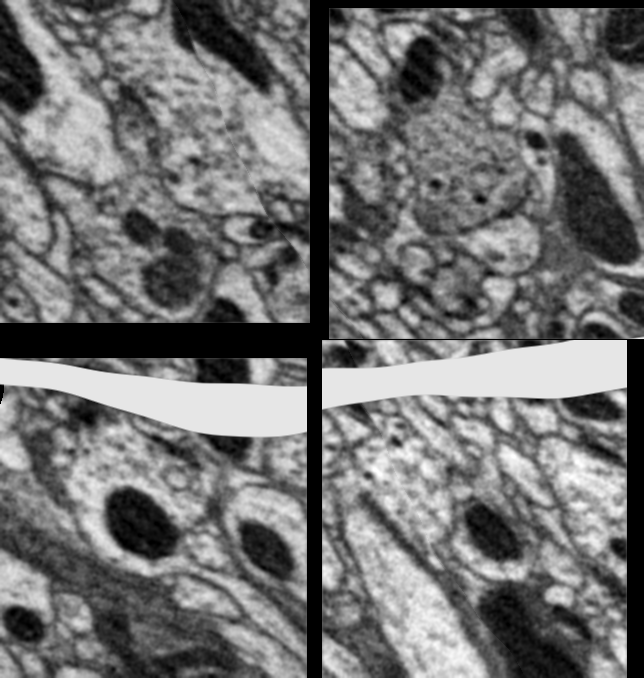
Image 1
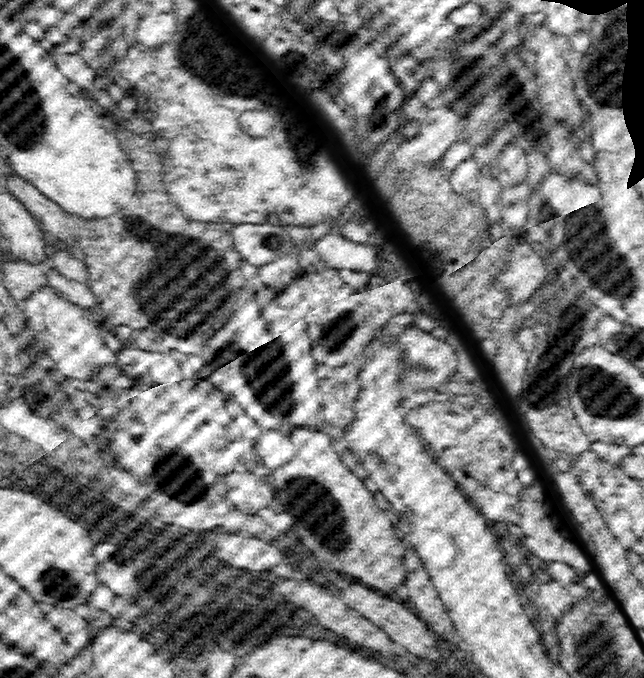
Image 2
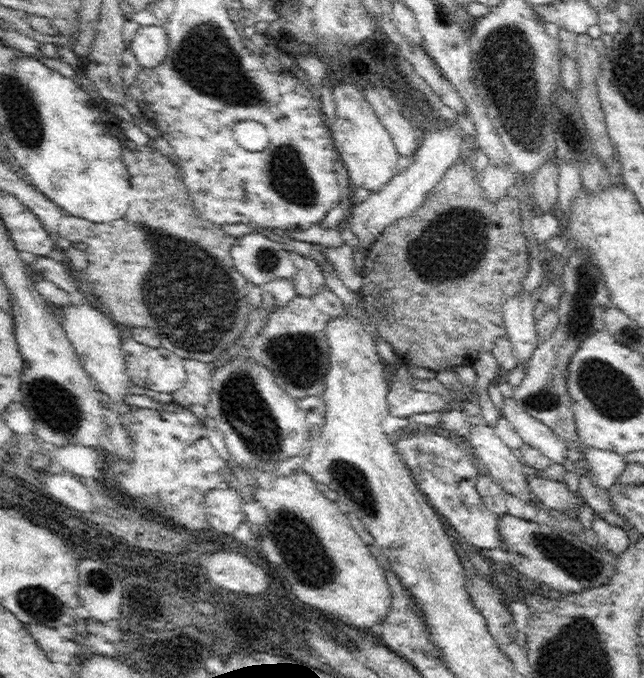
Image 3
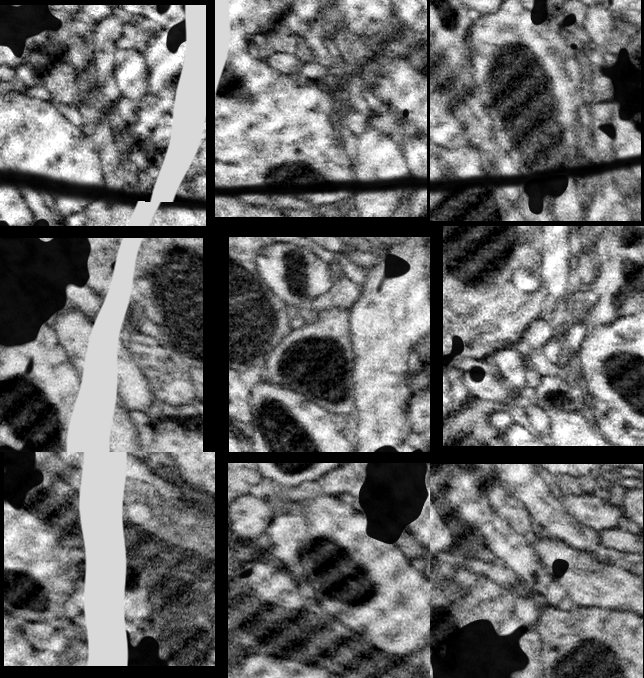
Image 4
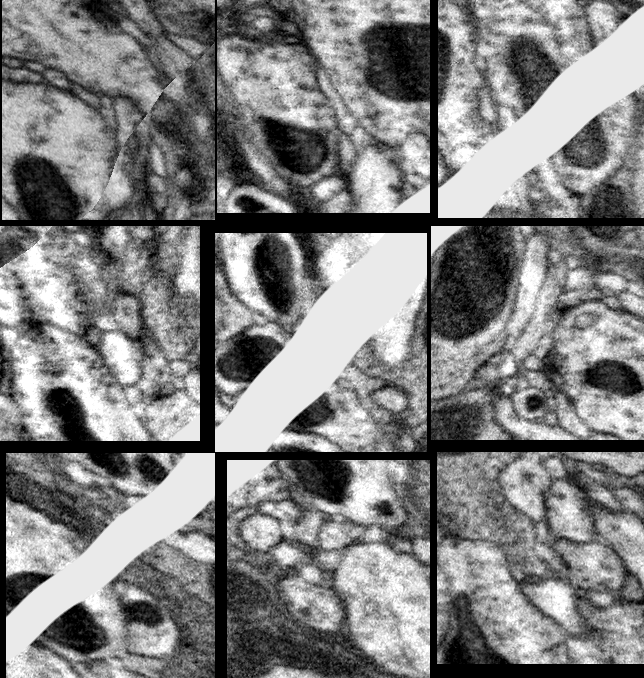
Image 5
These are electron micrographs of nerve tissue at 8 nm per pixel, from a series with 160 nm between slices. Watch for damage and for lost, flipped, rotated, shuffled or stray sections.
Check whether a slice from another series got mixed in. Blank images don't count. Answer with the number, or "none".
none

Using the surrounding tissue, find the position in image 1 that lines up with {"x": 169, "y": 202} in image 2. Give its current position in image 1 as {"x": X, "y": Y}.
{"x": 163, "y": 189}

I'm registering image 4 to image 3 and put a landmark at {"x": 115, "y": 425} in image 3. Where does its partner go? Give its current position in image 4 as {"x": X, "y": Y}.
{"x": 123, "y": 428}

